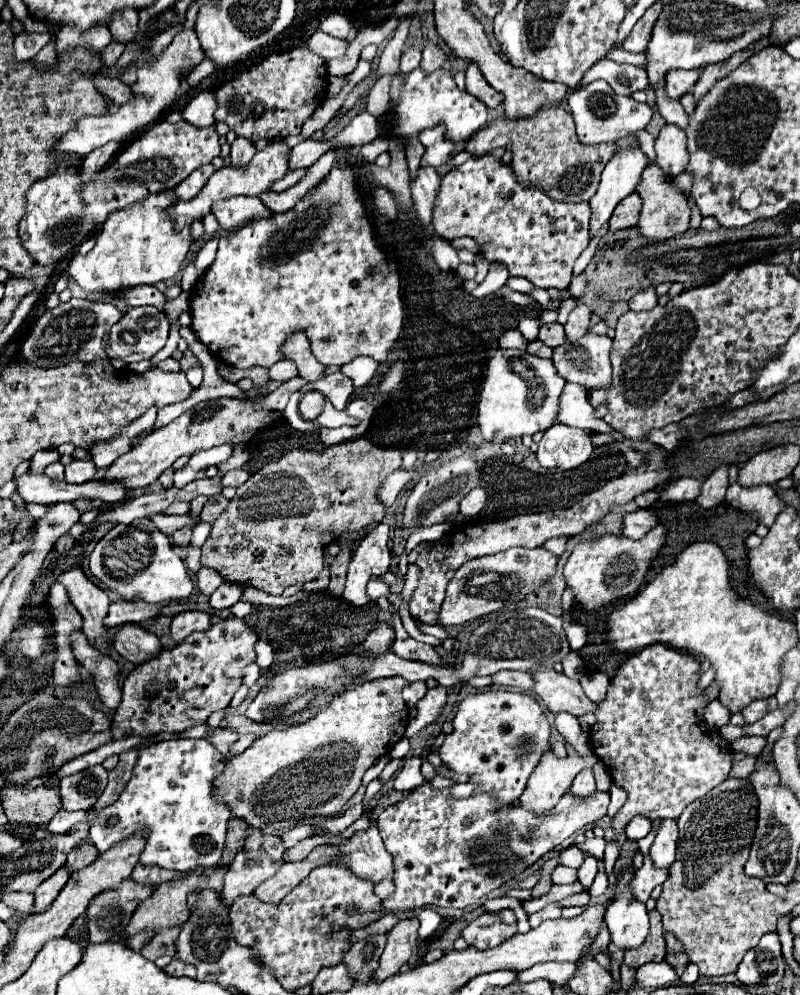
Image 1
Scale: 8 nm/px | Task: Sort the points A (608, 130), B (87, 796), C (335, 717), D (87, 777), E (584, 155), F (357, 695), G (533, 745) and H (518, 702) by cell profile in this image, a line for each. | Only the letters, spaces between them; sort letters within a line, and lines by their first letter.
A
B D
C F
E
G H

